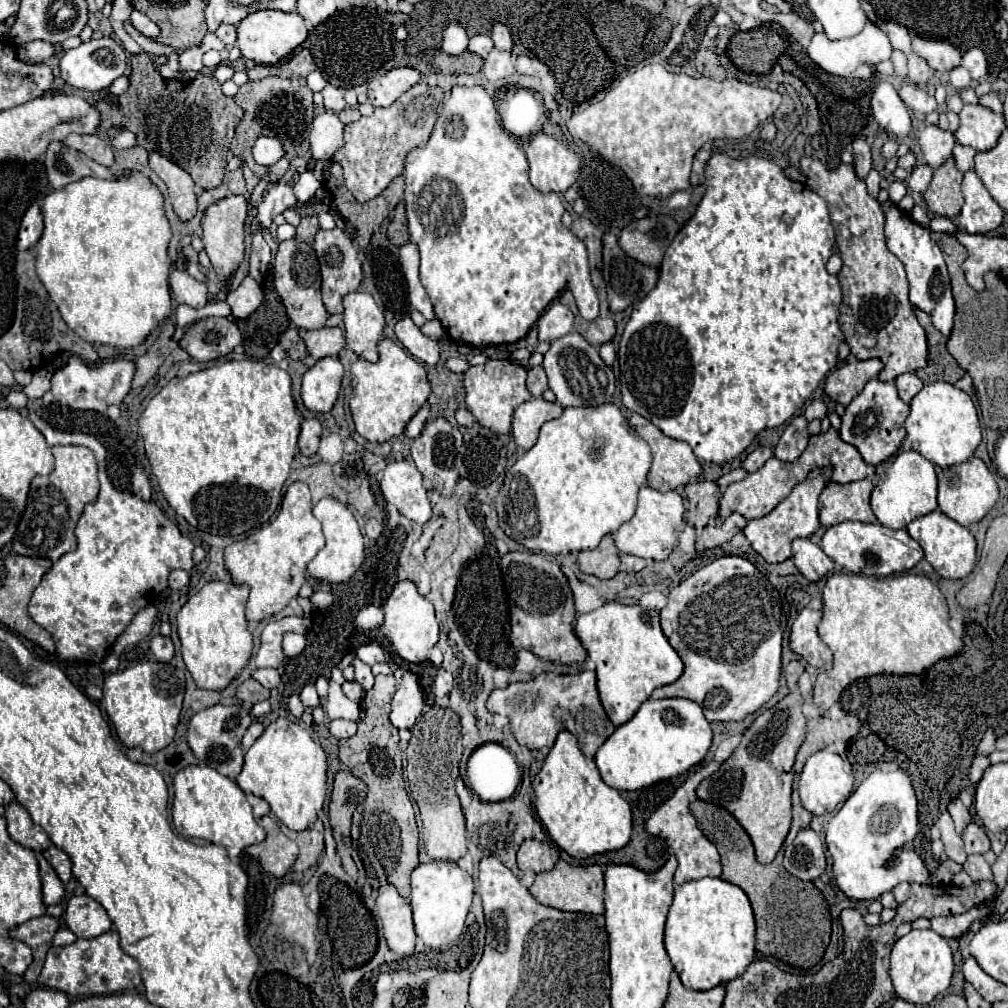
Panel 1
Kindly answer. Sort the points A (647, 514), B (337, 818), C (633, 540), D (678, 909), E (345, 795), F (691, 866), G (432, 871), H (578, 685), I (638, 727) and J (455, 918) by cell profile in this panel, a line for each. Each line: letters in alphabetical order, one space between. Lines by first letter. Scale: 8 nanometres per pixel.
A C
B E
D
F
G J
H
I

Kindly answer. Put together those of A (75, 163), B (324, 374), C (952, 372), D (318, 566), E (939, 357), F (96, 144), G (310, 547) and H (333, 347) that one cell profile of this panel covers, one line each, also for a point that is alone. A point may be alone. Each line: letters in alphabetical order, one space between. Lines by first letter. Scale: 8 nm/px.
A
B
C E
D
F
G
H

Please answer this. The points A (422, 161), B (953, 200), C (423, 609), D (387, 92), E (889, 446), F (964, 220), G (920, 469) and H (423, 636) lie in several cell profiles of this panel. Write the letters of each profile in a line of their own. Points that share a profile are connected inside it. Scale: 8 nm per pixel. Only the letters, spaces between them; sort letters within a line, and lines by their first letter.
A
B
C H
D
E
F
G

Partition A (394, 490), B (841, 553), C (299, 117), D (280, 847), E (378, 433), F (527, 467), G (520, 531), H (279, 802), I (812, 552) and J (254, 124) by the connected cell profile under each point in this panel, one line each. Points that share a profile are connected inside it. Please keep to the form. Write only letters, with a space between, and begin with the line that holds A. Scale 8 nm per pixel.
A
B
C J
D
E
F G
H
I

